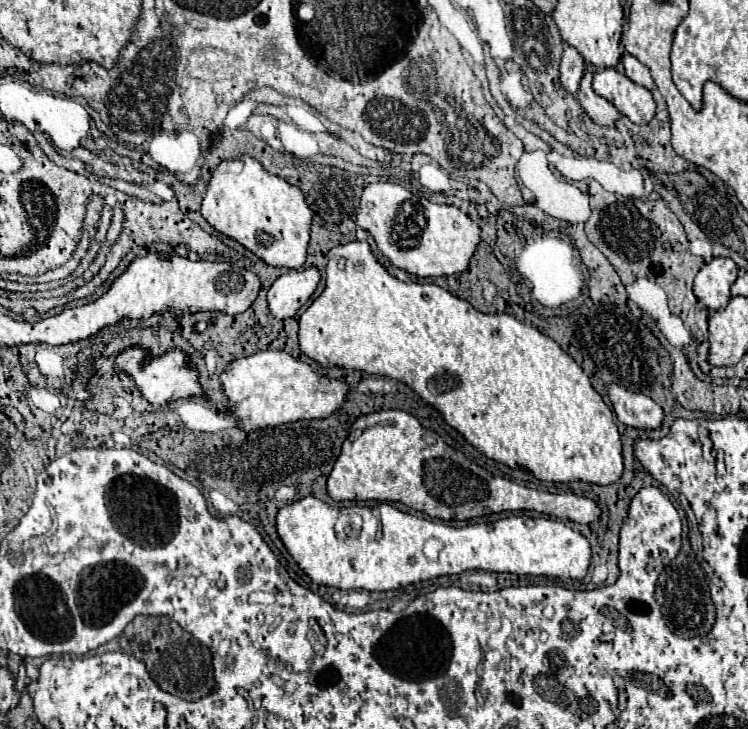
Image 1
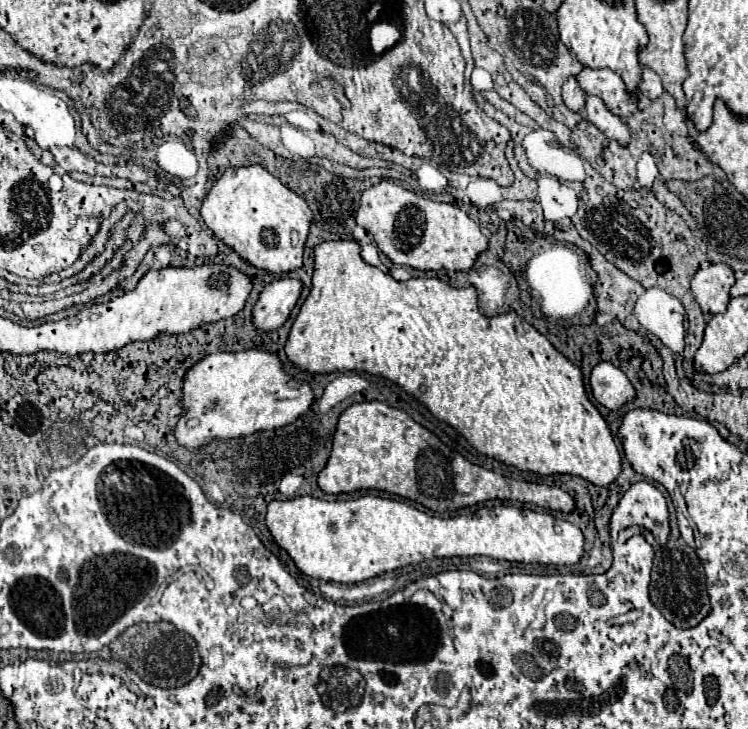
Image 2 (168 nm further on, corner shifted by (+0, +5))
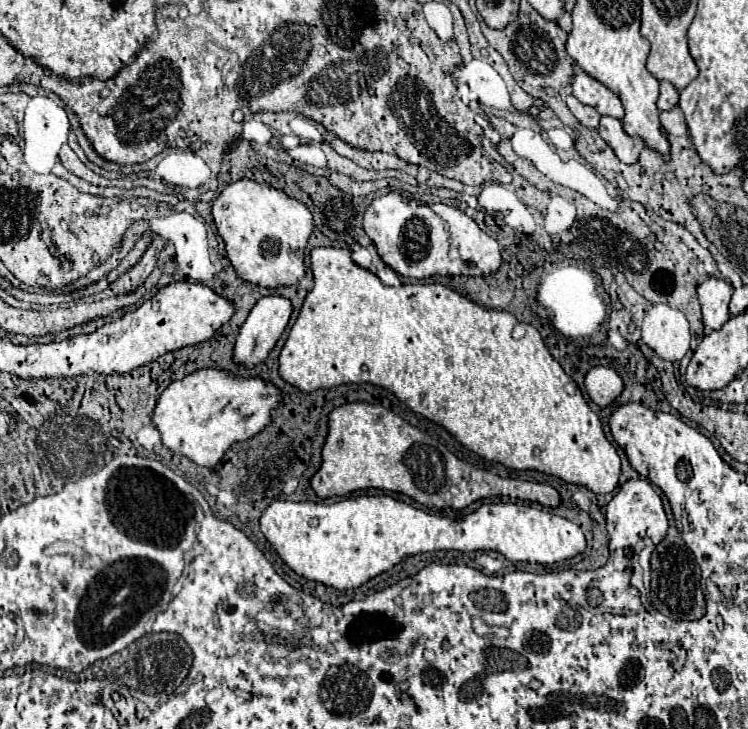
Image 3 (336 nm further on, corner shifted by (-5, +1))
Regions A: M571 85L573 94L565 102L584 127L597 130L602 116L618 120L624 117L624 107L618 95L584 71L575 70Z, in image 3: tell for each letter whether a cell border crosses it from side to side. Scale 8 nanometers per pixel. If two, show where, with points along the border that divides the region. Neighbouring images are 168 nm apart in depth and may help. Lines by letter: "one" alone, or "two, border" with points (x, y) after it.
A: two, border (572, 94), (581, 102), (593, 106), (603, 115)

